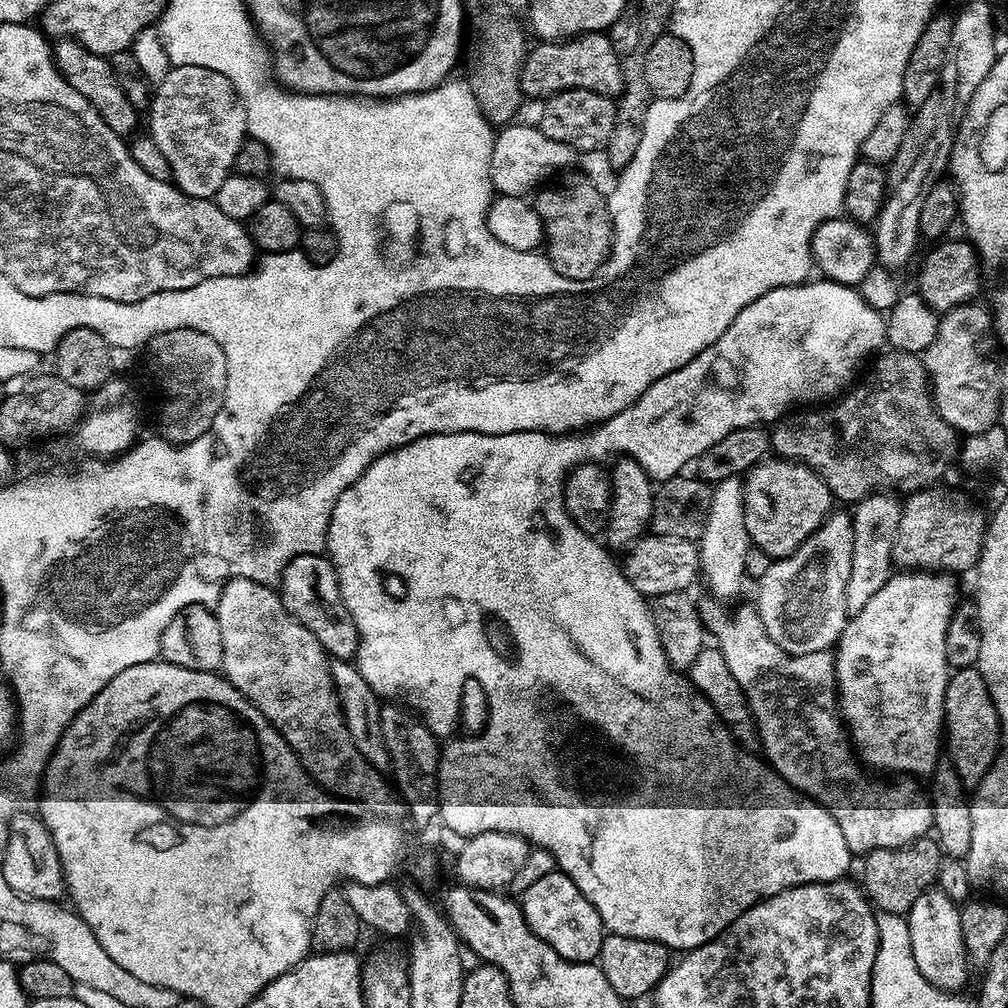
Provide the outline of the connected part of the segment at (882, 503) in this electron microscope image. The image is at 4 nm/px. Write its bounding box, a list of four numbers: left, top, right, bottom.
[846,490,902,614]

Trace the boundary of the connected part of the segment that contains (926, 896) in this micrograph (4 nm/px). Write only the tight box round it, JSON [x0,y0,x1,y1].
[906,888,970,993]

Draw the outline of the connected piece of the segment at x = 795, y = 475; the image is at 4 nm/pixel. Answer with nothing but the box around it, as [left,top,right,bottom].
[743,458,834,558]

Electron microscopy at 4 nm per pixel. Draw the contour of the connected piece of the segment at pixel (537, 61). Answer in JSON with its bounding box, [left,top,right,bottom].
[521,32,624,102]

